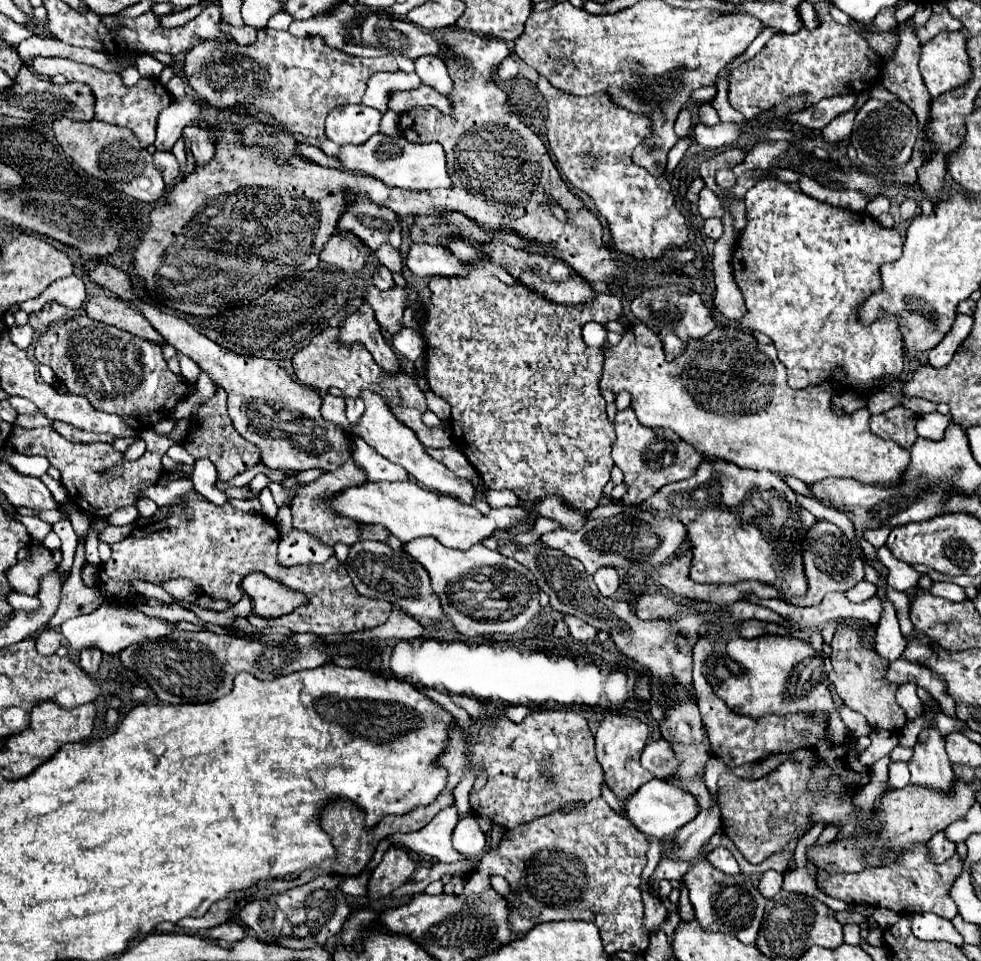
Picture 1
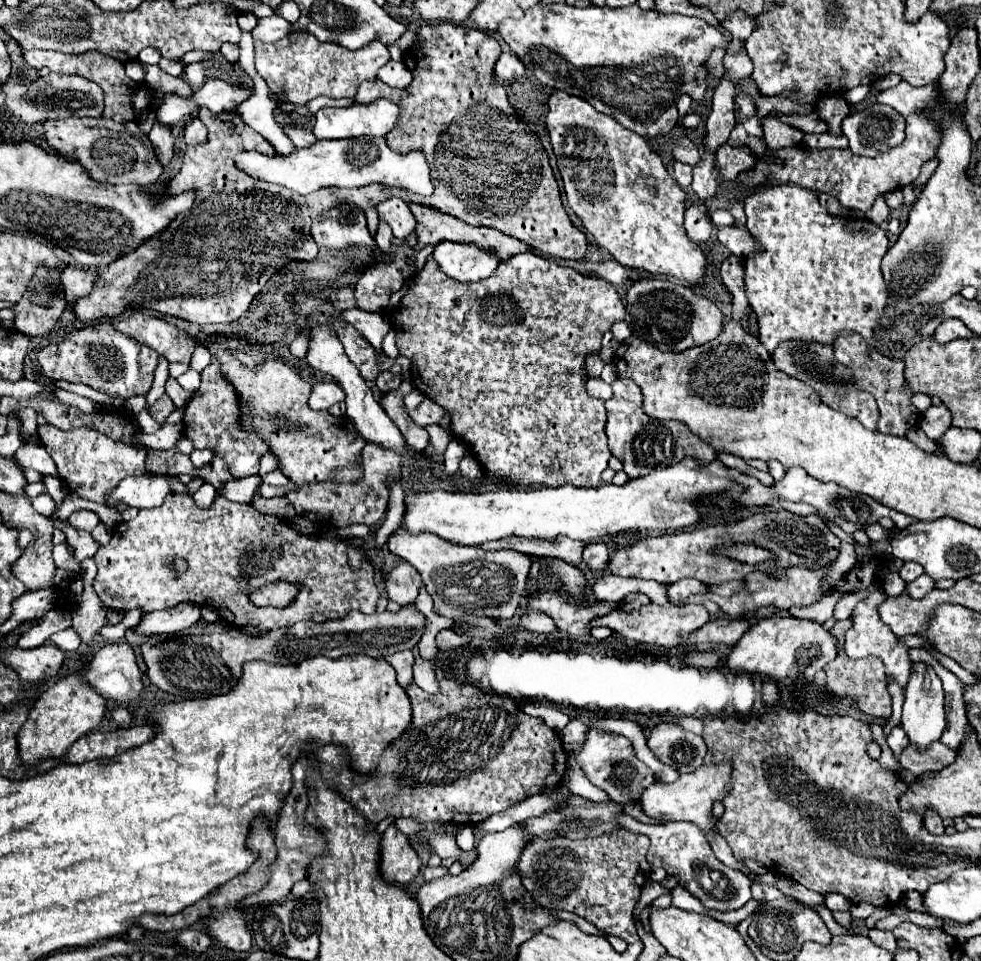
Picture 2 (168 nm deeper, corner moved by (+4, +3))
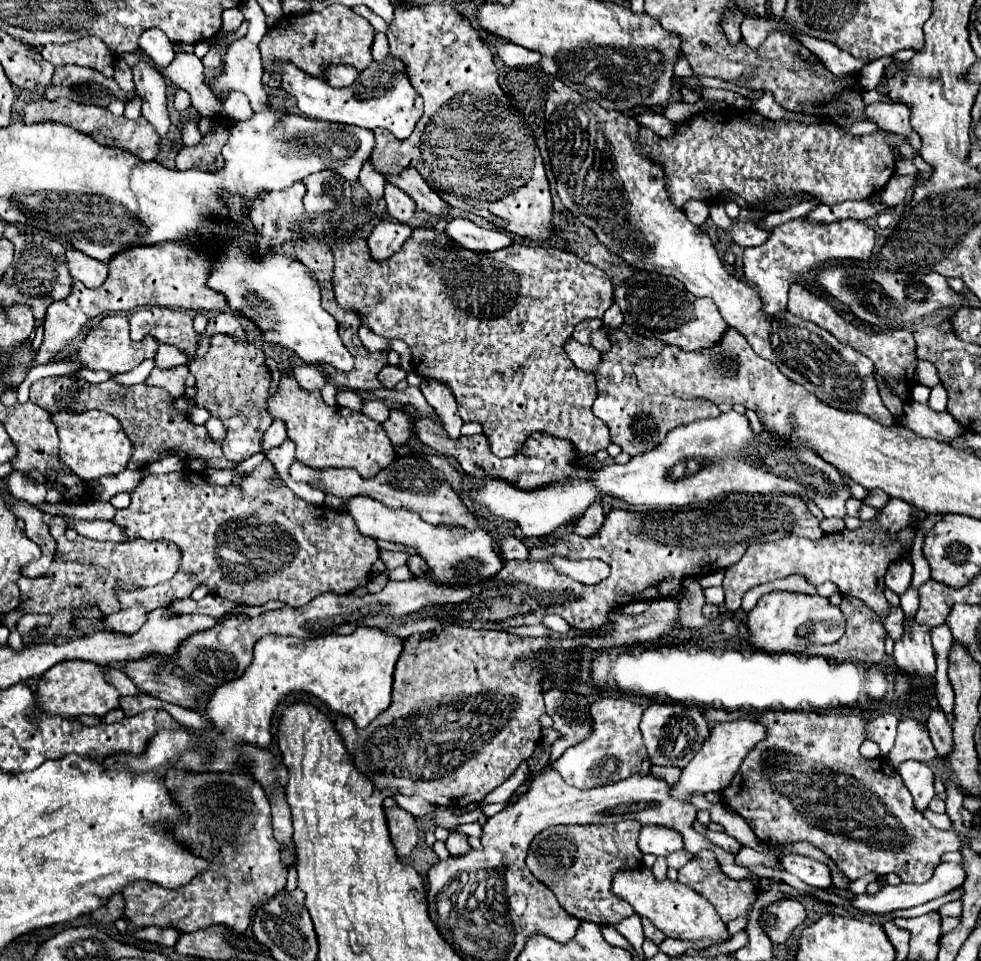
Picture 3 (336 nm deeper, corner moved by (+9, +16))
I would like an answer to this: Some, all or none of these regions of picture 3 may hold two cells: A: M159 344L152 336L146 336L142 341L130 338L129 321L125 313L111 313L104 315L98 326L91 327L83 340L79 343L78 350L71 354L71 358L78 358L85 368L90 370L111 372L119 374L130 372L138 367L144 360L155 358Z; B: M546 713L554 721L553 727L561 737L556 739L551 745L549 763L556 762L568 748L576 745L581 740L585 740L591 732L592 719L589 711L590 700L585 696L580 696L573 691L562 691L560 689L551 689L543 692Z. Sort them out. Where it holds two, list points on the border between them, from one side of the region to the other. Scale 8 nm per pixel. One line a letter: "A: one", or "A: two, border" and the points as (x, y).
A: one
B: one

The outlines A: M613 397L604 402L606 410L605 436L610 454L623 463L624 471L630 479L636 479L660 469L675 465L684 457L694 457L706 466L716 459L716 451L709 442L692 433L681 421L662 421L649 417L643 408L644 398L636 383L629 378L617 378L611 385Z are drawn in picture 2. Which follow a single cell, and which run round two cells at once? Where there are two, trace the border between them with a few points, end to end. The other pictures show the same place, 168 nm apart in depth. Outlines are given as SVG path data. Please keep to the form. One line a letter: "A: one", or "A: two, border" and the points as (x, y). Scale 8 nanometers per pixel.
A: one

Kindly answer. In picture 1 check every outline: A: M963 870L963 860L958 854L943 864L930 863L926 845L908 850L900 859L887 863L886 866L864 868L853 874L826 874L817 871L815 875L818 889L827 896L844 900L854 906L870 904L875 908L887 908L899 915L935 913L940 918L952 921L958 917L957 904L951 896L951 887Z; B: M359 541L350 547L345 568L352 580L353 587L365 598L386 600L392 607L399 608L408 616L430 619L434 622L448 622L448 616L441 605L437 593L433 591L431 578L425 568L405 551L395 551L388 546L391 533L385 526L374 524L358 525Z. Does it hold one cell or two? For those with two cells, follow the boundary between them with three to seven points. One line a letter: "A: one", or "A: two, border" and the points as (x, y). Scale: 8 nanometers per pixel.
A: one
B: two, border (359, 541), (368, 539), (386, 543)

